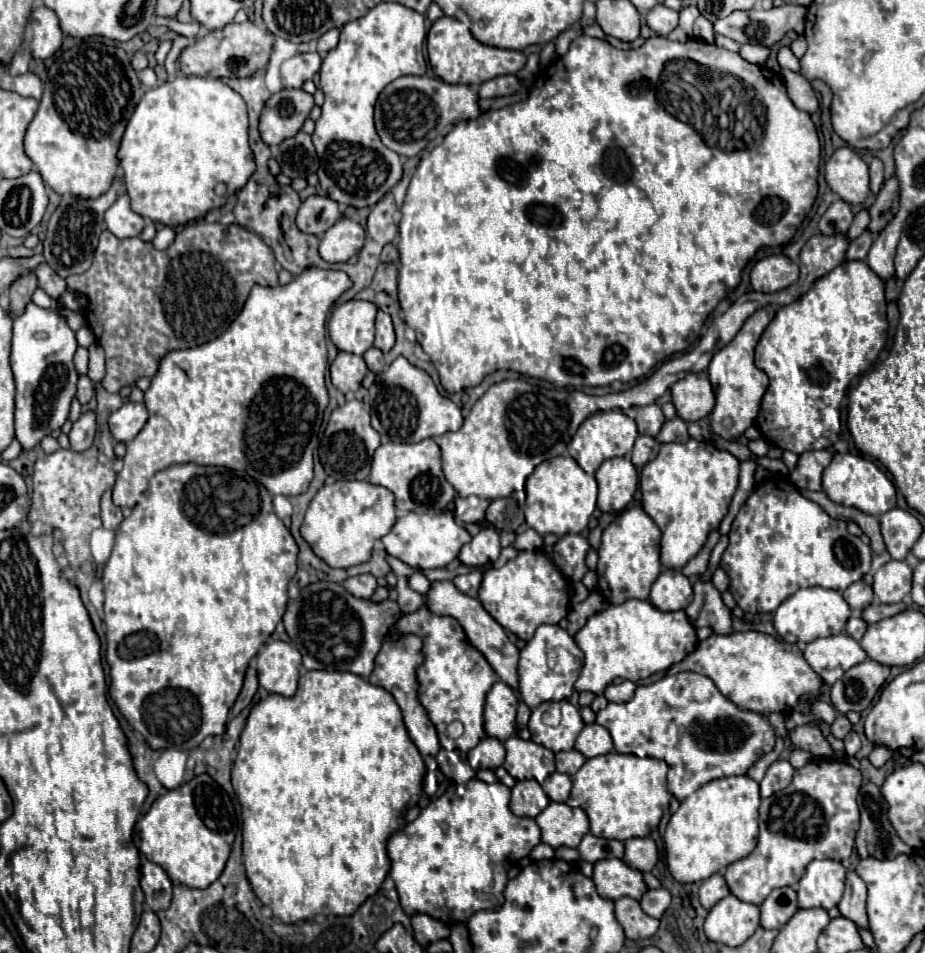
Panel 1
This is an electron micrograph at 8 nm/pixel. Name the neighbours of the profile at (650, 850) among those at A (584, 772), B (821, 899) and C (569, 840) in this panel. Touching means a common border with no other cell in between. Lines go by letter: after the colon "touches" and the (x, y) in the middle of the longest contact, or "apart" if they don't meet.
A: touches (638, 837)
B: apart
C: apart

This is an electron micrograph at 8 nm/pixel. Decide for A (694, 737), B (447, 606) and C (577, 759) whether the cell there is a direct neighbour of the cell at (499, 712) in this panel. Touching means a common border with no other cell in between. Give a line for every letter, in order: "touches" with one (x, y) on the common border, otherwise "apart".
A: apart
B: touches (507, 684)
C: apart

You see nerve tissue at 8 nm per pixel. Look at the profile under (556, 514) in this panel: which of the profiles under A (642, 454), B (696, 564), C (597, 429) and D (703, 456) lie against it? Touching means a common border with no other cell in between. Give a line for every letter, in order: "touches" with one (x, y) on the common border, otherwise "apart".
A: apart
B: apart
C: touches (579, 464)
D: apart

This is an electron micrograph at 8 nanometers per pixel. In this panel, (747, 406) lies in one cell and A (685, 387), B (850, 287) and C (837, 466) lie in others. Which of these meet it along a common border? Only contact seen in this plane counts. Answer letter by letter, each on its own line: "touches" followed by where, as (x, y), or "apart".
A: touches (714, 391)
B: touches (761, 368)
C: apart

